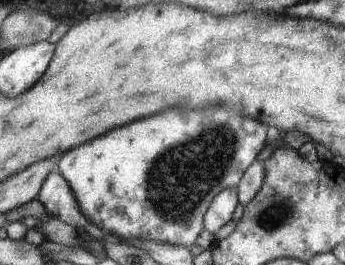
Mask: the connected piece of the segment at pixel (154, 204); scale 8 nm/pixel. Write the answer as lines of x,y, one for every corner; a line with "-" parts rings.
213,105
209,109
199,109
199,111
177,107
177,109
167,109
165,113
155,113
153,117
145,117
141,121
133,121
129,125
117,127
117,129
95,137
92,141
79,145
77,148
59,157
60,161
57,171
69,183
82,215
106,235
113,235
114,238
121,239
122,241
129,241
129,239
139,237
139,239
151,239
151,241
157,241
158,243
187,245
190,247
191,243
196,243
197,237
200,237
201,231
203,231
205,213
208,212
215,198
224,192
225,189
238,186
243,180
244,174
253,165
253,161
257,159
259,151
265,147
267,131
269,129
270,127
267,127
265,123
261,123
261,121
257,121
253,117
241,115
241,113
231,113
223,105

